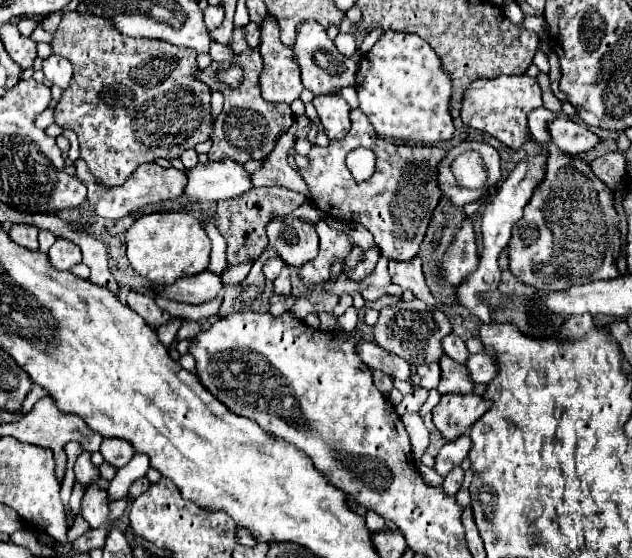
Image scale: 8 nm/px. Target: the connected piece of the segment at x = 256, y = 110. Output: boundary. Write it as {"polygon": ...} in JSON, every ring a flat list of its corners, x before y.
{"polygon":[[246,50,236,58,236,64,244,68,244,80,240,84,238,90,226,90,226,86,222,86,218,80,214,80,214,72,218,70,218,64,212,62,208,68,198,72,198,78,204,84,212,84,212,92,222,92,224,94,224,110,220,112,220,116,214,122,210,140,212,140,212,148,208,150,208,158,210,160,220,160,220,158,232,158,240,164,244,164,246,160,254,158,254,160,262,160,266,158,278,138,288,132,288,128,294,124,294,114,290,110,290,106,272,106,270,102,264,102,262,94,260,94,260,70,262,70,262,56,258,50]]}

